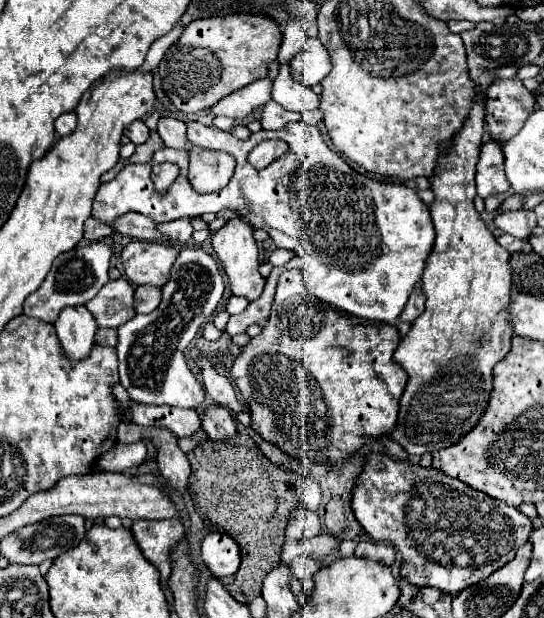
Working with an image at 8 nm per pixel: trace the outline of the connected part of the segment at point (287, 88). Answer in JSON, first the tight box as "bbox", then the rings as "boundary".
{"bbox":[273,64,319,113],"boundary":[[[289,64],[279,69],[277,79],[273,81],[273,101],[277,101],[283,109],[295,113],[313,111],[319,107],[319,97],[305,85],[291,79]]]}

